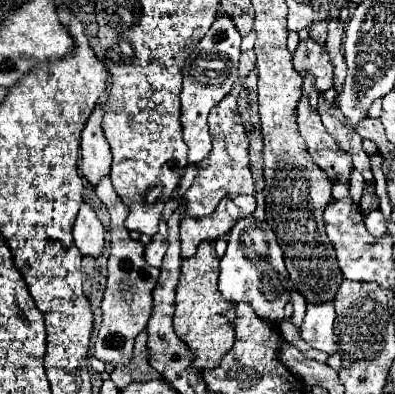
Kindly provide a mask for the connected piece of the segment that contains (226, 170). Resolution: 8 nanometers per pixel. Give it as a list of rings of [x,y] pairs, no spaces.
[[[244,51],[240,55],[238,65],[238,79],[234,81],[230,93],[210,111],[208,125],[210,125],[210,137],[212,137],[212,151],[204,161],[198,163],[198,175],[192,183],[192,187],[186,191],[186,209],[182,217],[202,217],[214,213],[216,205],[222,197],[228,195],[252,195],[254,193],[254,179],[248,169],[248,139],[242,127],[242,117],[236,109],[236,99],[240,93],[240,87],[246,79],[246,75],[256,67],[256,55],[254,51]]]

